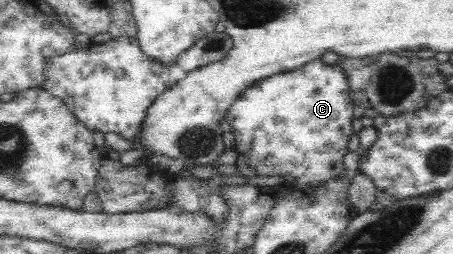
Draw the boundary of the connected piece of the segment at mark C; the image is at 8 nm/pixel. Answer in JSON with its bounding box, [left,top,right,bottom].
[225,59,356,189]

